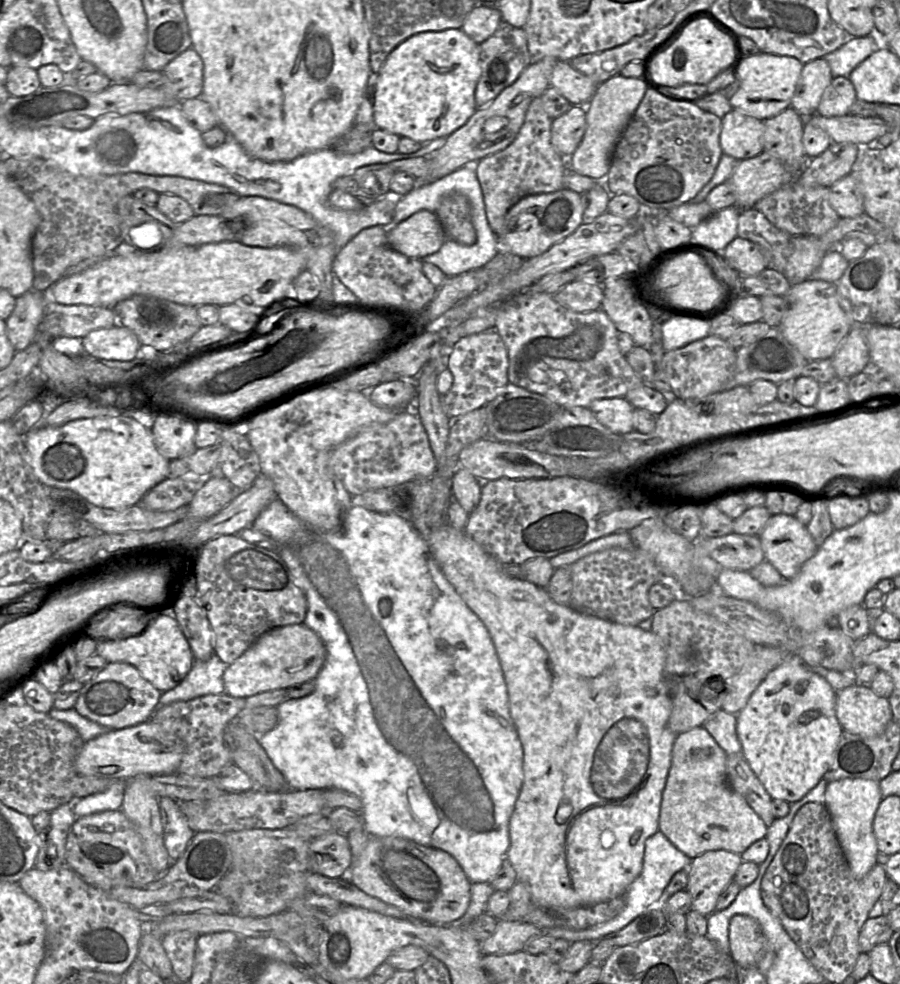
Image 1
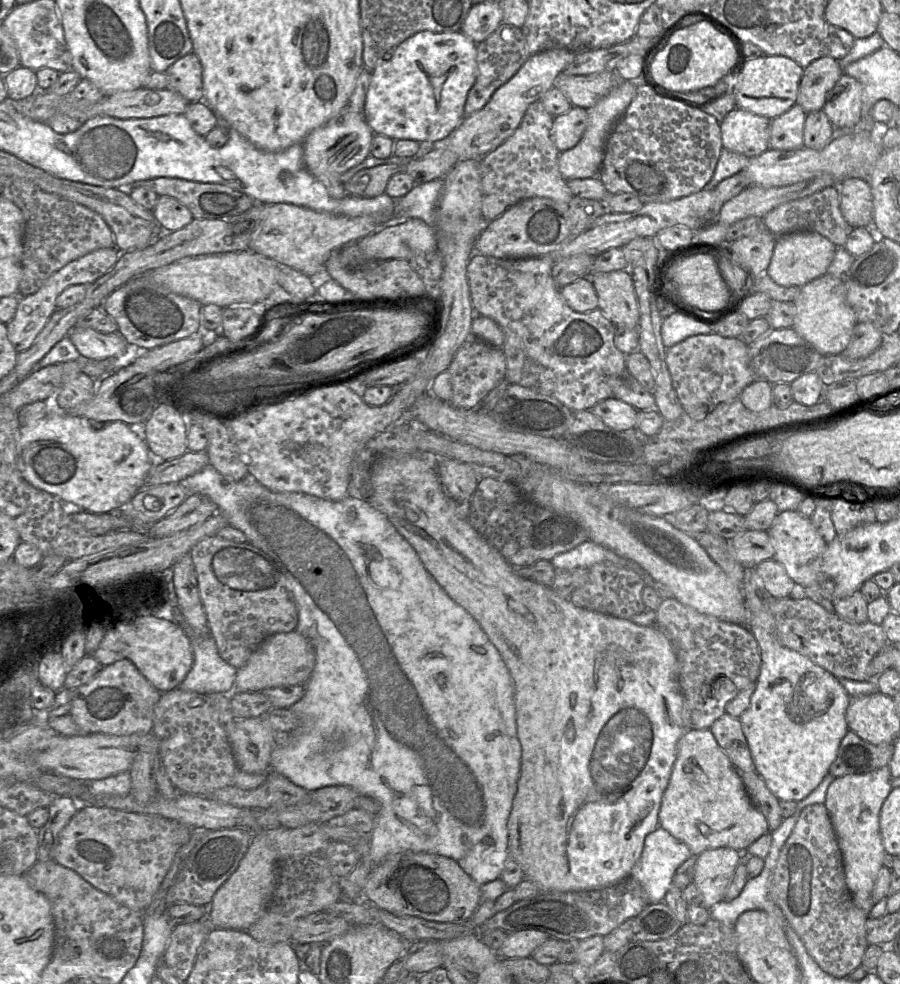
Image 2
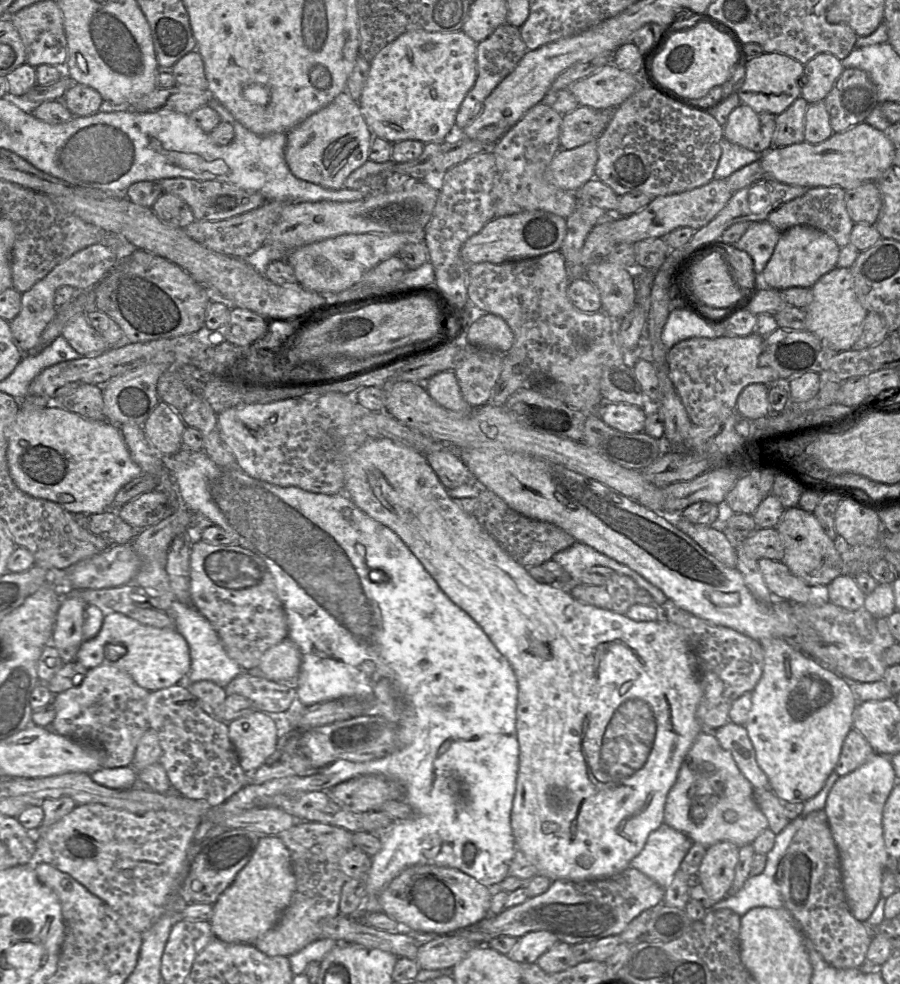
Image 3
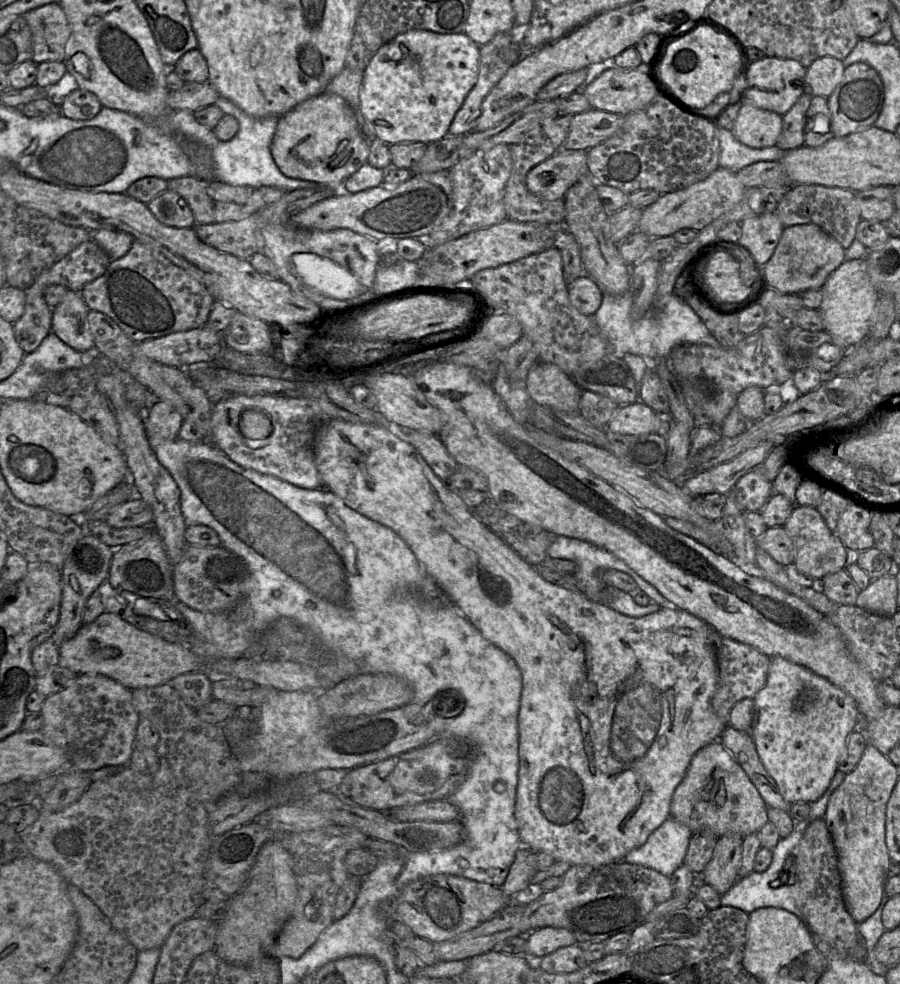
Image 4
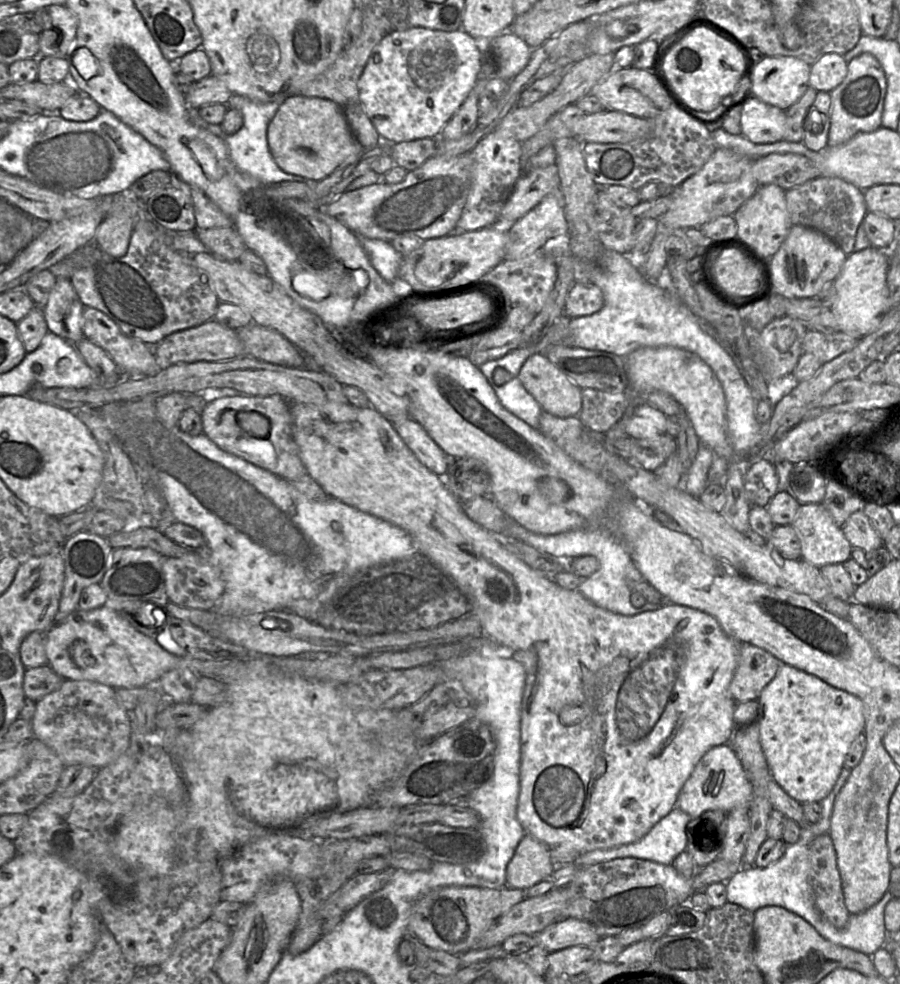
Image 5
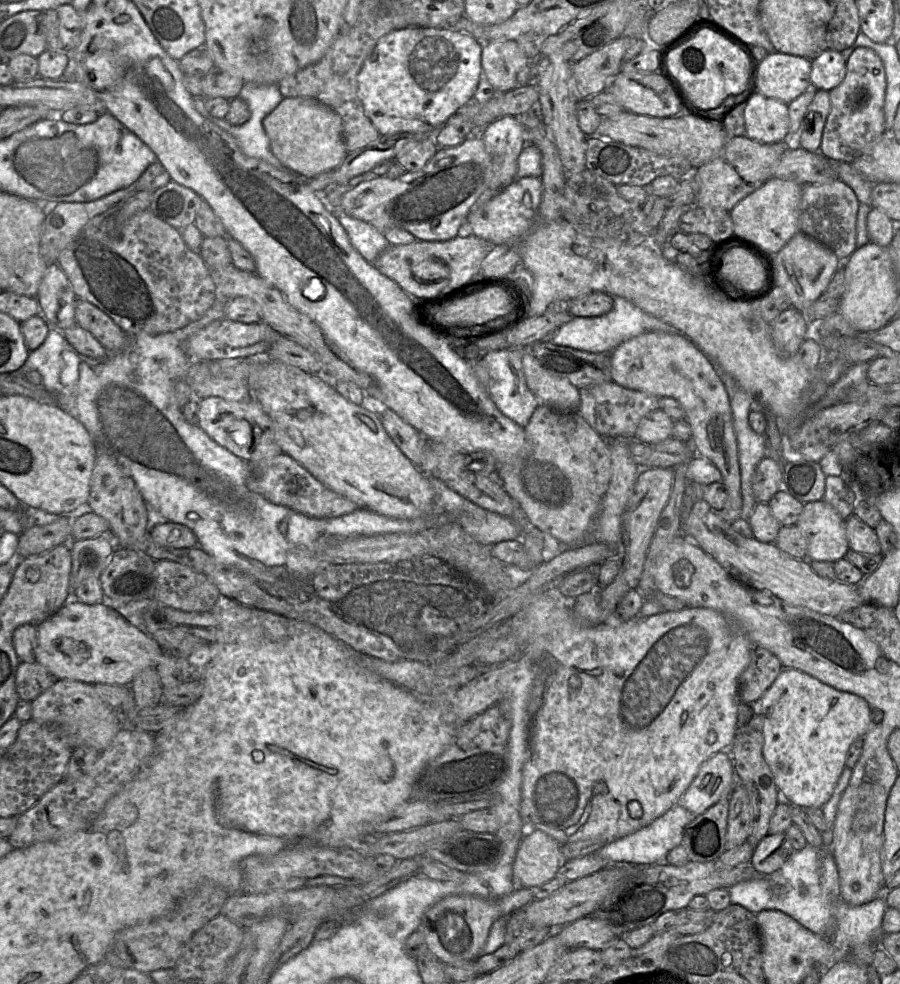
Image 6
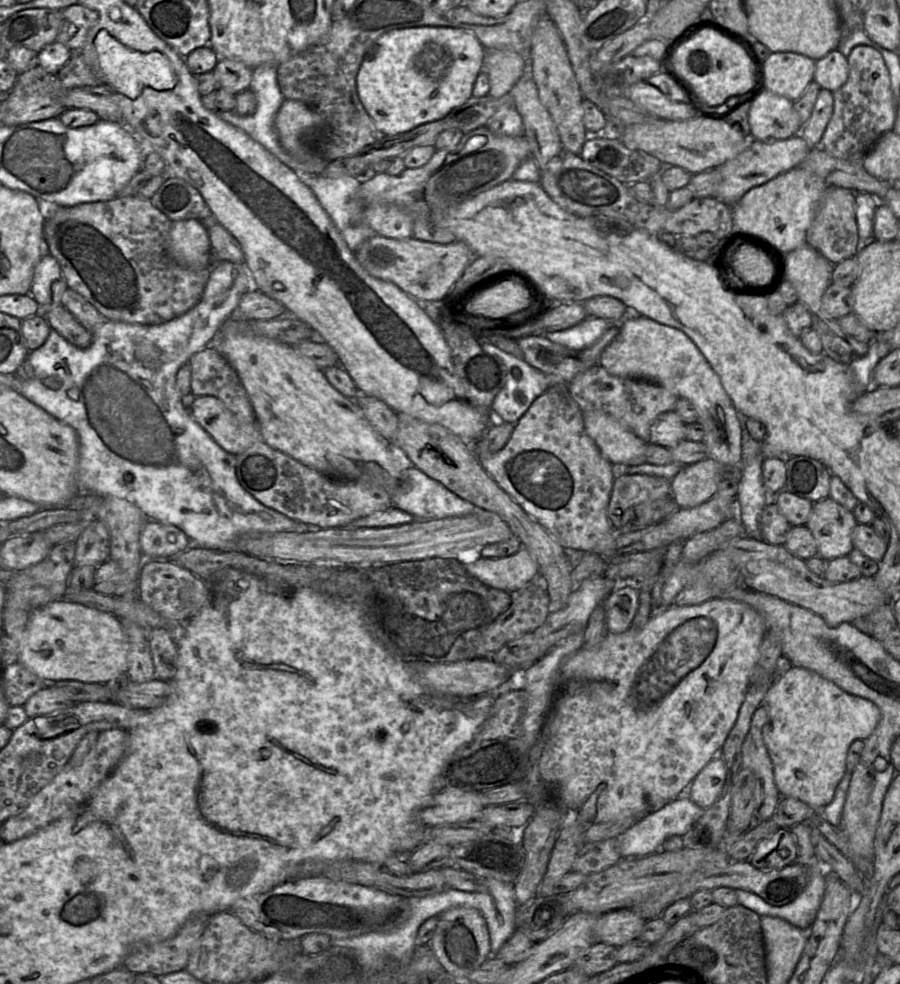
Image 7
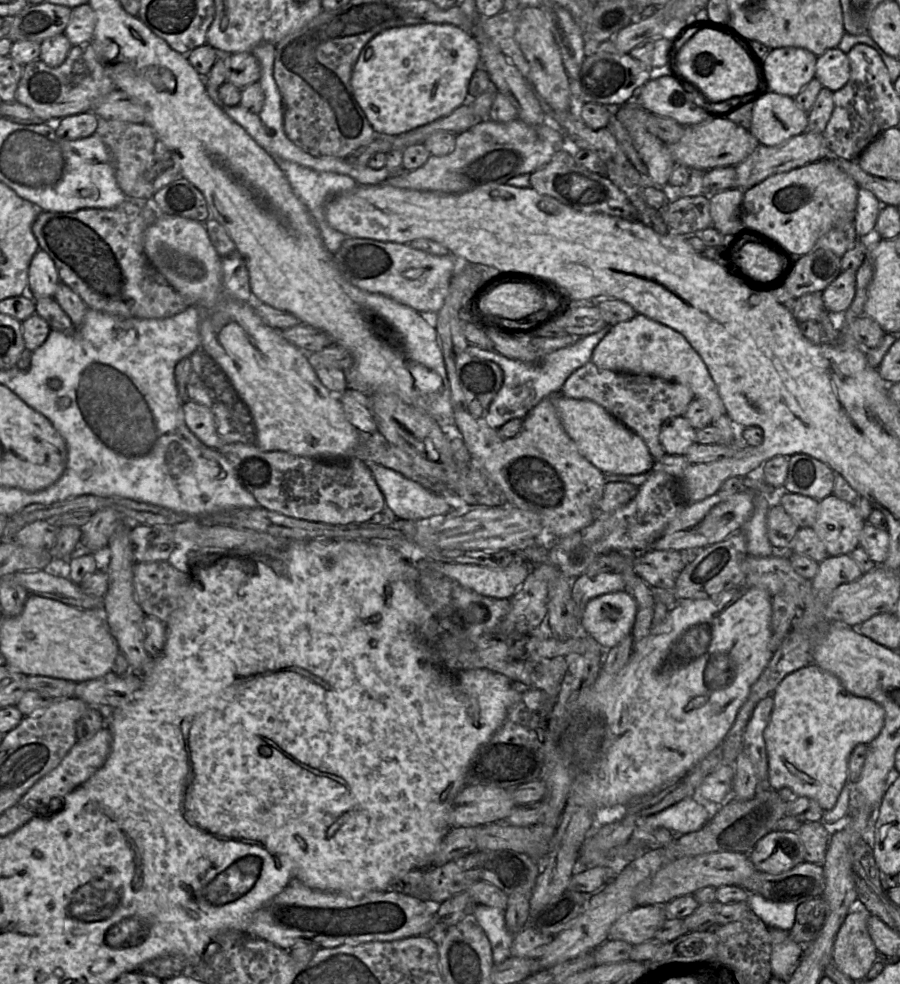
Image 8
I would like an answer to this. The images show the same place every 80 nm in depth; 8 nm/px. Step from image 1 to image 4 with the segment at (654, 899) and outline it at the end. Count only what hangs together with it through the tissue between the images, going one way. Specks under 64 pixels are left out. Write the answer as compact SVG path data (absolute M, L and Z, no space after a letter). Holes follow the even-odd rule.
M669 817L642 846L630 851L623 861L646 866L671 877L683 864L691 835L692 831L687 825Z

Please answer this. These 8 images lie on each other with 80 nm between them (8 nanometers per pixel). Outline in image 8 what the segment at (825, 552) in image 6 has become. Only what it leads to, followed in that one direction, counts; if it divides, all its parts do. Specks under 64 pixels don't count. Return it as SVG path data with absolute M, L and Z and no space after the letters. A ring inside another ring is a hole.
M831 494L819 501L812 528L823 542L828 556L838 556L849 555L859 546L865 524L853 504Z

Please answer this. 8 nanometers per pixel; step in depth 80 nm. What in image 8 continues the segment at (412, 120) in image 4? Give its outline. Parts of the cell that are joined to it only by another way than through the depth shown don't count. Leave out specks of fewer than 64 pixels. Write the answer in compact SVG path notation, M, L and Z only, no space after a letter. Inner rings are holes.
M423 23L386 29L374 36L361 50L353 67L351 87L359 106L378 136L396 136L423 126L453 112L468 100L468 85L474 71L480 66L478 42L466 30L451 24Z

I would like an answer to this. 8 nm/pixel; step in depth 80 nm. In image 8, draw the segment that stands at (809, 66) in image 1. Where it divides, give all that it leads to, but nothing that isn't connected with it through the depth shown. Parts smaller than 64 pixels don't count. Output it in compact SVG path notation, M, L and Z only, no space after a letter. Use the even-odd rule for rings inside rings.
M839 47L828 49L817 58L815 78L824 88L832 92L840 90L847 84L850 72L848 55Z

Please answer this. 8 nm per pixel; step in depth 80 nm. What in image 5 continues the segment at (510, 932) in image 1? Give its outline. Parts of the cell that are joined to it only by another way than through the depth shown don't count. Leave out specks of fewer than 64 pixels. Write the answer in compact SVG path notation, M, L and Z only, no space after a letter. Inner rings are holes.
M565 918L553 923L535 937L538 946L547 953L558 952L573 946L592 947L601 939L592 925L573 918Z

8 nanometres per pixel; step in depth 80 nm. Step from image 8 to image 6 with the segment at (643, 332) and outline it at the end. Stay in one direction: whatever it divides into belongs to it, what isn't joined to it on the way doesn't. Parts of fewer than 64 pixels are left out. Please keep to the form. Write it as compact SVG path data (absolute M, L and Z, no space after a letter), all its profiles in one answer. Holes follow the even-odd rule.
M658 331L646 332L626 340L611 352L611 376L612 376L612 380L622 387L642 391L657 397L667 396L667 397L675 398L682 404L686 414L685 419L690 425L692 430L692 439L690 442L686 442L686 443L689 443L690 445L693 446L696 455L700 455L705 459L709 460L717 467L717 469L719 469L722 476L721 482L724 484L727 491L728 497L727 497L726 505L723 511L718 513L724 515L730 521L740 518L740 512L742 508L742 496L741 496L740 468L739 468L739 458L738 458L738 445L733 427L732 411L731 411L729 396L723 382L721 381L717 373L714 363L690 339L685 337L683 334L665 333Z

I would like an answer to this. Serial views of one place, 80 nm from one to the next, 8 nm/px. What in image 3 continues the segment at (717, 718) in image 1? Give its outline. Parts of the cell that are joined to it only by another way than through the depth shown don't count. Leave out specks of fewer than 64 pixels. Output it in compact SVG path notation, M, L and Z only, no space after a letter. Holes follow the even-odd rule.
M728 721L713 733L721 747L731 753L739 770L754 789L770 789L769 780L757 763L755 749L744 725Z

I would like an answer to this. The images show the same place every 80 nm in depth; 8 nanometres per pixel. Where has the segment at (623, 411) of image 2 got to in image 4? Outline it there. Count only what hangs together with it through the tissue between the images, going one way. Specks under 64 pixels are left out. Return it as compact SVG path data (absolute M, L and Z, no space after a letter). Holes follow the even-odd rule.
M640 400L620 405L607 428L618 434L641 435L656 431L656 412Z

